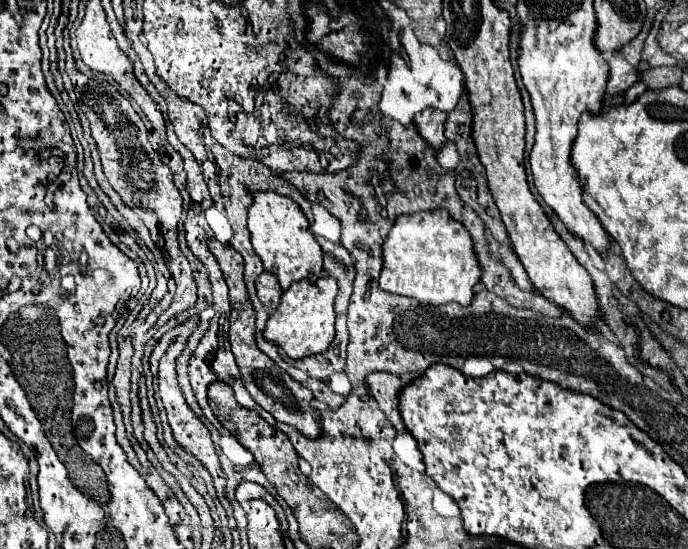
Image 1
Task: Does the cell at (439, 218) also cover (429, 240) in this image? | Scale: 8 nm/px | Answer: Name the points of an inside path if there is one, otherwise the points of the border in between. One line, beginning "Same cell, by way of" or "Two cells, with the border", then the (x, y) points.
Same cell, by way of (433, 230)

